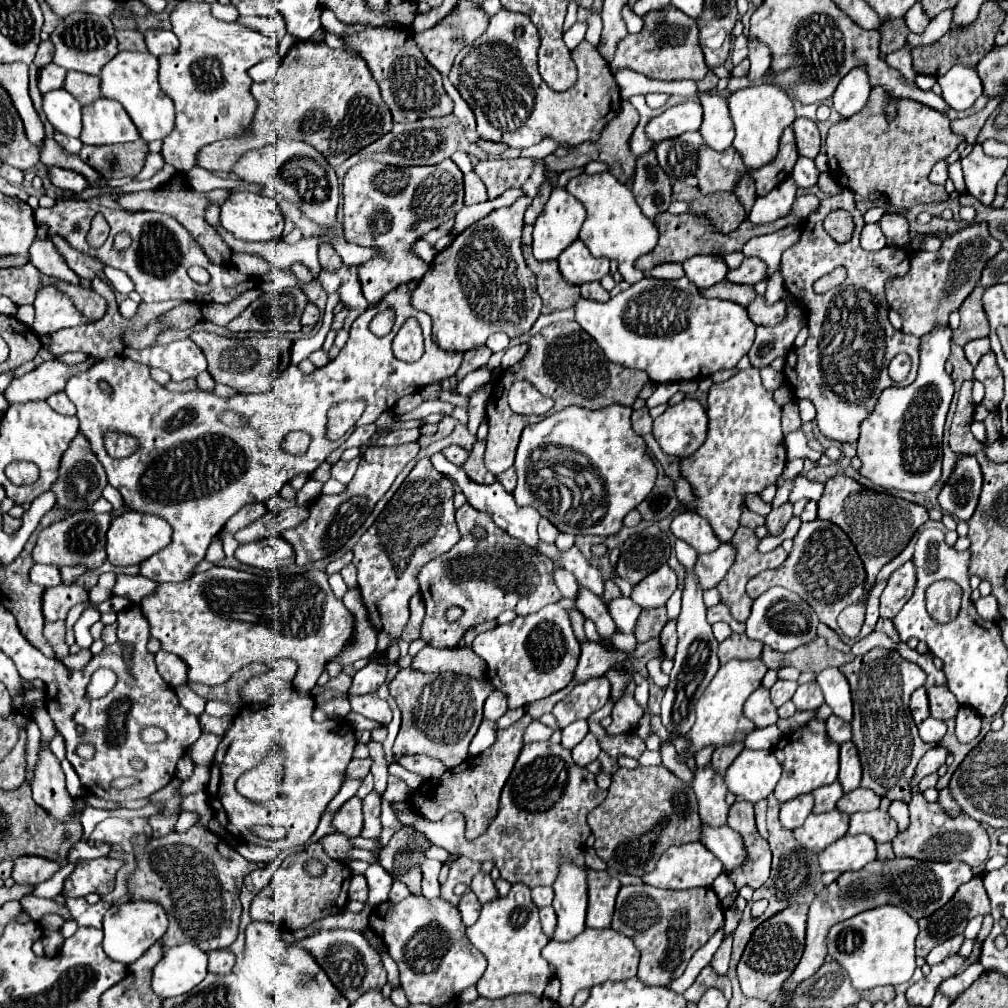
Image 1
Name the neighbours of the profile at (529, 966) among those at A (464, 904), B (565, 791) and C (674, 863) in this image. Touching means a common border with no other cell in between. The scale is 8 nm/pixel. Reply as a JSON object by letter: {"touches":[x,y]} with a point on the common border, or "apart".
{"A":{"touches":[477,919]},"B":{"touches":[522,883]},"C":"apart"}

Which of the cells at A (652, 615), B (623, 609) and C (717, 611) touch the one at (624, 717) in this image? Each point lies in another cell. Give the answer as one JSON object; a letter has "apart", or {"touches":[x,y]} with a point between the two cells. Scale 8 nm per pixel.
{"A":"apart","B":"apart","C":"apart"}

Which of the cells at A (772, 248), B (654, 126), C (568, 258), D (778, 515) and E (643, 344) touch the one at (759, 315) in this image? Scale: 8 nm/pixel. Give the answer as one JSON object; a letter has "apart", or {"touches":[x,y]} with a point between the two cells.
{"A":"apart","B":"apart","C":"apart","D":"apart","E":{"touches":[750,318]}}

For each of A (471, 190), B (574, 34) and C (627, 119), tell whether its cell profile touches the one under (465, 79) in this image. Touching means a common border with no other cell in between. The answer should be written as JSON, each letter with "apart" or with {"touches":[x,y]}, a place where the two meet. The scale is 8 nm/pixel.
{"A":"apart","B":{"touches":[577,45]},"C":{"touches":[601,129]}}

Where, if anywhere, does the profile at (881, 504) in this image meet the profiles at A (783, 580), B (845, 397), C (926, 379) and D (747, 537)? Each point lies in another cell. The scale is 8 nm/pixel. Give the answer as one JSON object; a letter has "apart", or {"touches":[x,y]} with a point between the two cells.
{"A":{"touches":[854,549]},"B":"apart","C":{"touches":[887,490]},"D":"apart"}

